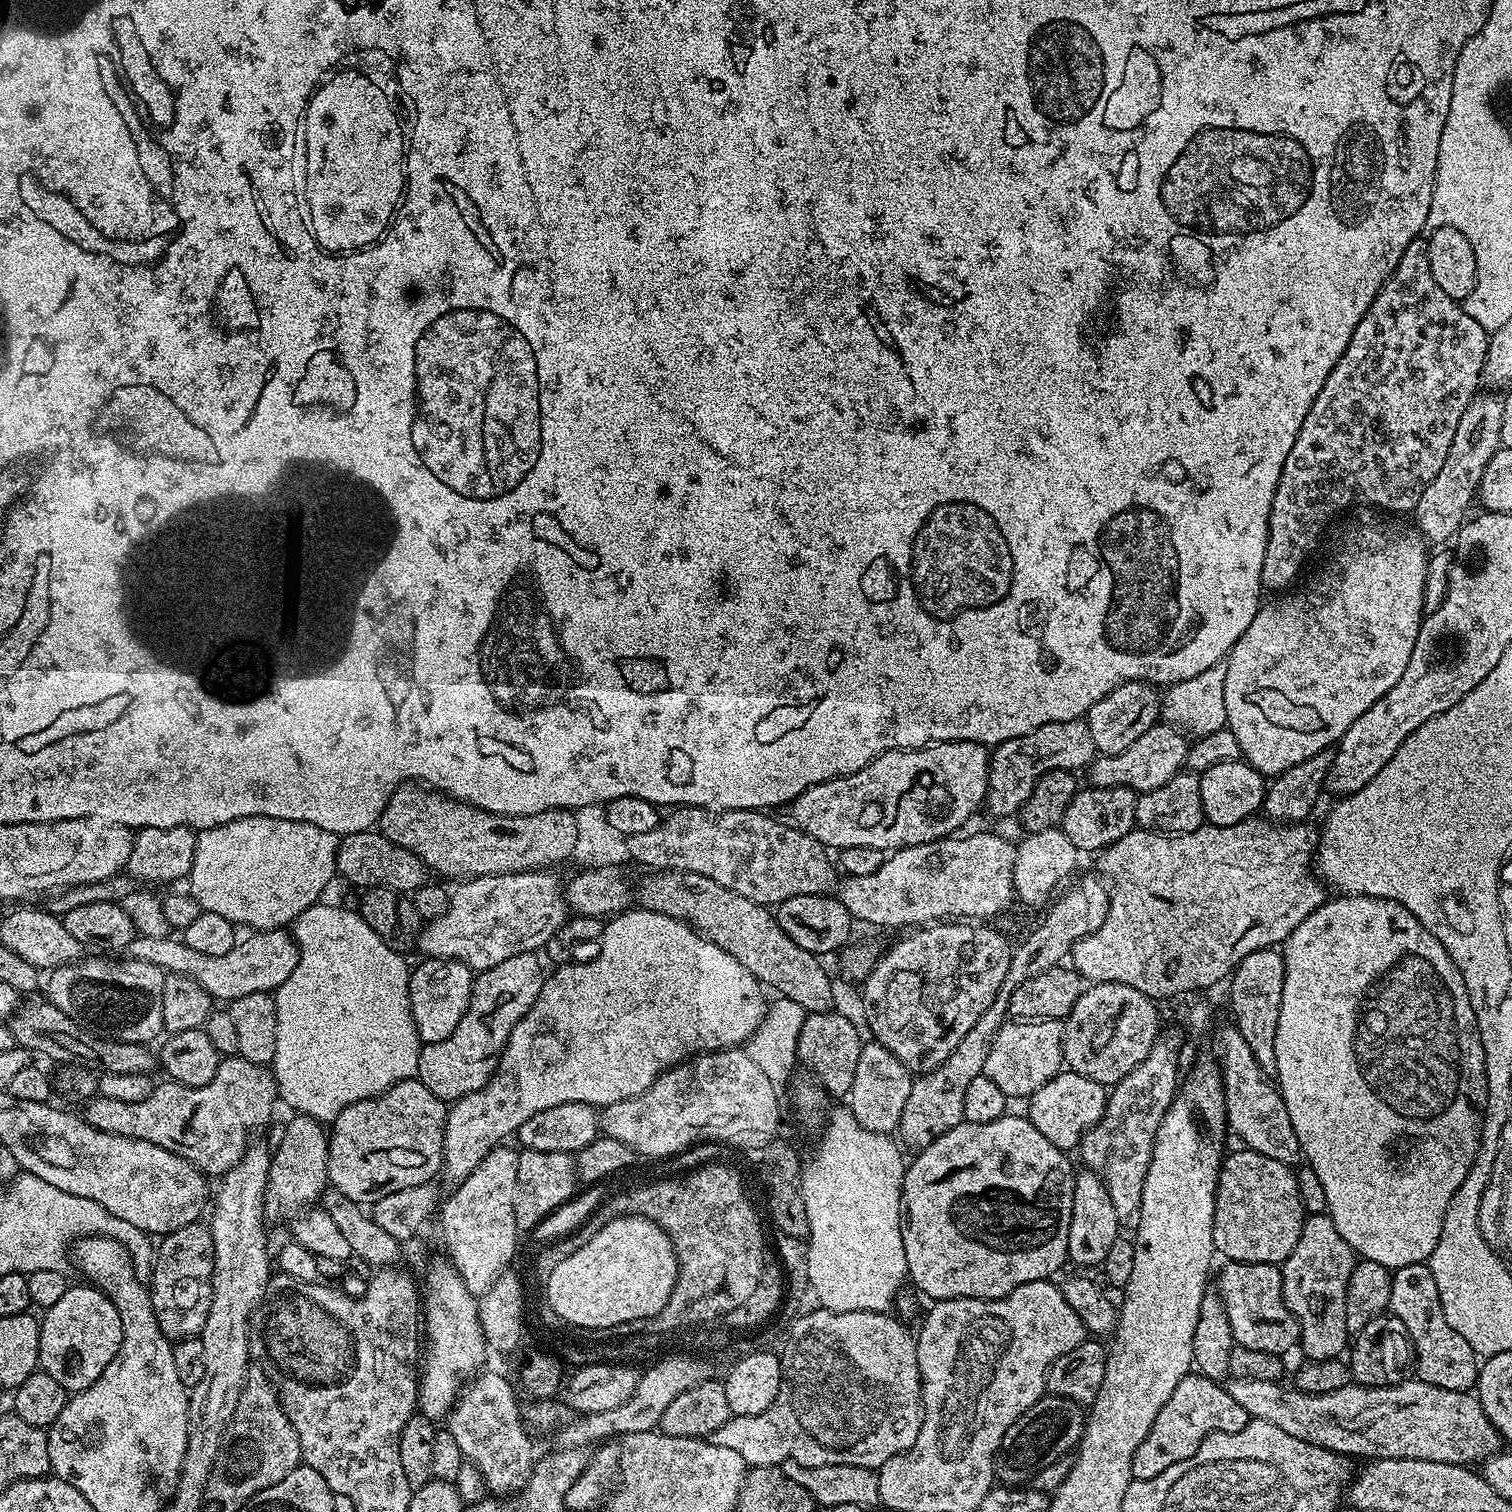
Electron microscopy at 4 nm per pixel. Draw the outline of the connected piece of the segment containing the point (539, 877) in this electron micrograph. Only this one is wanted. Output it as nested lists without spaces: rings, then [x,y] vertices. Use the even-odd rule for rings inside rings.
[[[550,870],[515,872],[497,876],[473,876],[457,883],[460,885],[456,892],[454,888],[451,893],[446,914],[442,914],[442,918],[427,921],[421,927],[419,951],[424,951],[425,957],[434,960],[457,960],[477,973],[486,971],[490,966],[498,966],[498,962],[506,962],[506,958],[514,958],[514,954],[539,953],[570,919],[562,880],[554,874]]]

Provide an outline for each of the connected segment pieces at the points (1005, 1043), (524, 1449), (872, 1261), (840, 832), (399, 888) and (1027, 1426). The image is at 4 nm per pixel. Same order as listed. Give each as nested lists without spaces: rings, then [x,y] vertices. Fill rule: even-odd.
[[[1016,1018],[1005,1022],[992,1043],[983,1075],[988,1076],[990,1082],[995,1082],[1001,1088],[1002,1094],[1009,1098],[1032,1096],[1065,1067],[1063,1041],[1064,1025],[1058,1020],[1031,1021]]]
[[[488,1371],[479,1373],[463,1387],[456,1403],[446,1417],[446,1428],[453,1434],[465,1461],[482,1474],[484,1487],[489,1493],[512,1492],[511,1494],[516,1494],[523,1489],[532,1473],[534,1455],[532,1456],[532,1444],[528,1436],[530,1434],[523,1423],[520,1405],[518,1406],[516,1402],[511,1384],[500,1373]]]
[[[847,1107],[829,1111],[827,1120],[820,1145],[812,1161],[809,1164],[807,1161],[801,1182],[809,1219],[807,1245],[812,1292],[819,1307],[829,1308],[831,1312],[888,1312],[901,1291],[899,1288],[906,1284],[908,1274],[900,1229],[900,1189],[904,1187],[906,1160],[900,1157],[901,1145],[891,1135],[866,1130]]]
[[[969,740],[937,742],[922,748],[893,750],[875,756],[865,768],[849,776],[839,776],[810,786],[790,805],[791,823],[810,834],[828,850],[850,846],[874,846],[885,850],[907,848],[909,844],[929,844],[959,833],[976,811],[984,808],[988,789],[989,749]]]
[[[378,830],[355,832],[343,837],[336,855],[336,871],[359,890],[389,888],[395,892],[411,894],[430,880],[428,868],[418,857],[402,846],[394,846],[394,842],[390,842],[390,838],[386,838]]]
[[[1041,1396],[1026,1414],[1022,1414],[1022,1418],[1018,1418],[1018,1422],[1014,1422],[1014,1426],[1010,1426],[1010,1430],[1006,1430],[996,1456],[995,1479],[1004,1486],[1027,1485],[1038,1470],[1046,1470],[1050,1462],[1065,1459],[1079,1445],[1085,1423],[1086,1412],[1081,1405],[1061,1396]]]

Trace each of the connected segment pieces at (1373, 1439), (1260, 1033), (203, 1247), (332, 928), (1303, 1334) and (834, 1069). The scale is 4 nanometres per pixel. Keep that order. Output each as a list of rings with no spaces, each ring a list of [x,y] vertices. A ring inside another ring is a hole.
[[[1230,1378],[1224,1387],[1234,1402],[1242,1406],[1251,1419],[1271,1422],[1294,1438],[1300,1438],[1349,1458],[1365,1456],[1363,1459],[1368,1462],[1414,1458],[1426,1462],[1476,1466],[1496,1455],[1502,1448],[1500,1433],[1486,1418],[1479,1397],[1469,1391],[1445,1390],[1440,1386],[1424,1383],[1419,1378],[1410,1378],[1392,1387],[1362,1387],[1349,1384],[1340,1390],[1318,1395],[1306,1395],[1300,1389],[1288,1389],[1284,1386],[1279,1381],[1270,1383]]]
[[[1276,948],[1254,950],[1254,954],[1246,954],[1236,971],[1230,977],[1232,989],[1228,992],[1228,1000],[1232,1003],[1234,1027],[1246,1038],[1250,1050],[1254,1050],[1254,1058],[1258,1058],[1258,1066],[1272,1074],[1276,1071],[1274,1058],[1274,1038],[1278,1030],[1278,1014],[1282,1006],[1282,982],[1284,981],[1284,958]]]
[[[202,1223],[174,1230],[159,1241],[154,1252],[150,1269],[152,1309],[162,1334],[173,1342],[199,1336],[202,1326],[206,1326],[206,1314],[210,1314],[214,1242],[211,1227]]]
[[[324,903],[311,904],[306,911],[298,914],[298,918],[293,920],[290,925],[292,938],[300,950],[300,957],[298,964],[294,966],[294,974],[290,974],[290,978],[286,978],[286,982],[282,982],[282,986],[277,988],[274,993],[276,1013],[278,1014],[278,1034],[276,1035],[274,1058],[270,1067],[276,1078],[279,1099],[283,1103],[285,1100],[293,1108],[291,1110],[293,1113],[309,1116],[321,1122],[331,1122],[346,1106],[350,1106],[354,1102],[368,1100],[371,1096],[378,1096],[398,1082],[413,1079],[418,1070],[418,1054],[422,1047],[422,1041],[416,1032],[414,1018],[410,1010],[410,986],[408,985],[410,964],[404,961],[407,959],[401,953],[390,950],[390,946],[386,946],[386,942],[382,942],[382,938],[378,938],[378,934],[374,934],[374,930],[370,930],[370,926],[366,926],[359,911],[352,909],[351,912],[348,908],[339,908],[336,904]]]
[[[1327,1214],[1308,1216],[1305,1219],[1302,1234],[1292,1253],[1284,1259],[1280,1273],[1284,1301],[1296,1316],[1300,1327],[1298,1348],[1305,1352],[1308,1360],[1335,1360],[1349,1347],[1350,1334],[1346,1330],[1346,1286],[1356,1263],[1356,1253],[1346,1242],[1346,1238],[1338,1234],[1338,1226],[1334,1226]]]
[[[837,1010],[809,1012],[801,1019],[798,1034],[798,1050],[794,1054],[809,1068],[814,1080],[829,1097],[847,1097],[850,1086],[854,1086],[854,1070],[858,1070],[858,1054],[862,1037],[860,1032]]]

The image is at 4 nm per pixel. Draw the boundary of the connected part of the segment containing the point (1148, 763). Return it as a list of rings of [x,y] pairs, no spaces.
[[[1157,722],[1138,742],[1126,746],[1126,750],[1109,756],[1093,756],[1086,769],[1087,783],[1094,788],[1129,788],[1138,794],[1158,790],[1158,786],[1166,786],[1185,767],[1189,745],[1189,737],[1175,724]]]

